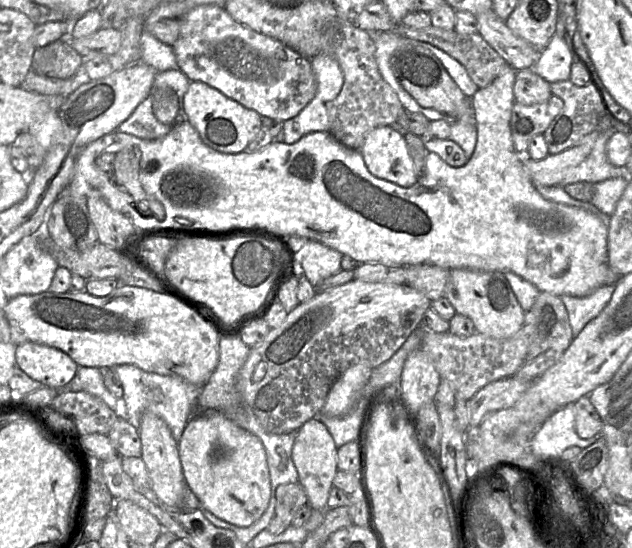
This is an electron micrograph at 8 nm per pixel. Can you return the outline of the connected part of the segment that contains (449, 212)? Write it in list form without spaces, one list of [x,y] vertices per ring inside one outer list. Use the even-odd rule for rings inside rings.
[[[512,67],[507,68],[487,87],[480,88],[472,96],[472,108],[474,111],[477,128],[477,144],[472,157],[467,164],[460,168],[453,168],[445,163],[437,154],[428,151],[426,170],[423,176],[410,188],[404,188],[392,182],[377,178],[367,169],[363,156],[359,150],[351,149],[338,142],[330,132],[312,132],[304,135],[293,144],[286,142],[272,142],[256,152],[242,151],[239,153],[219,152],[200,138],[199,133],[186,119],[167,135],[159,139],[144,139],[135,135],[120,132],[117,129],[86,145],[79,153],[75,174],[69,182],[66,190],[72,197],[101,197],[113,210],[127,216],[136,229],[148,229],[154,227],[205,227],[221,229],[230,226],[261,226],[271,231],[281,233],[287,237],[297,236],[308,240],[317,241],[325,246],[337,250],[343,255],[350,256],[359,264],[380,263],[389,267],[403,267],[420,264],[436,265],[448,270],[467,269],[473,271],[511,271],[524,280],[532,283],[540,292],[548,292],[557,297],[569,295],[585,297],[599,287],[606,284],[610,266],[608,264],[608,226],[602,219],[585,209],[554,203],[544,199],[531,182],[523,167],[523,156],[518,154],[513,146],[509,121],[514,105],[513,84],[517,71]],[[127,147],[138,147],[140,158],[140,182],[145,193],[142,201],[137,203],[130,194],[120,189],[114,182],[113,170],[108,166],[109,154],[115,154]]]

